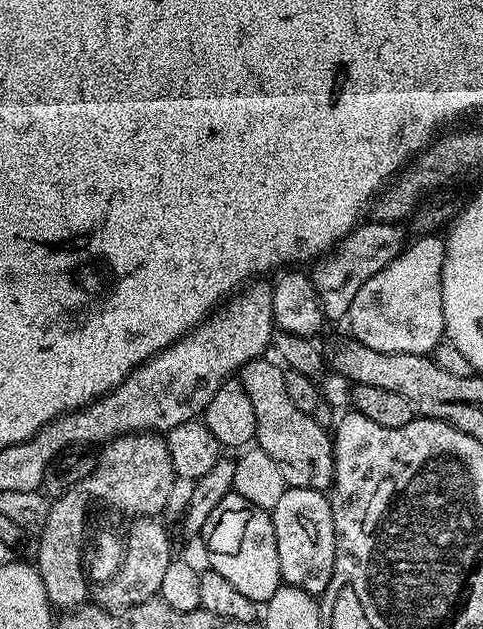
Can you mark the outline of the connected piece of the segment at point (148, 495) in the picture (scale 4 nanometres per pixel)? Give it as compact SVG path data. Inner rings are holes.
M158 433L123 434L112 438L98 451L93 472L85 476L85 480L51 502L49 520L45 520L45 528L37 536L39 551L33 562L45 584L47 598L56 611L70 612L84 605L89 598L89 582L85 577L85 540L83 544L83 525L87 526L89 522L87 509L94 502L112 502L121 513L130 516L162 515L175 478L169 448Z

